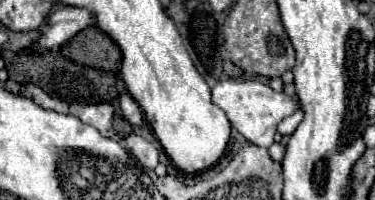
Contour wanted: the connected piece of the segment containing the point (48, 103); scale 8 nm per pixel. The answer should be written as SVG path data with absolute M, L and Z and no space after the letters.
M27 84L25 90L23 90L23 96L31 98L37 106L45 108L45 110L53 110L53 112L61 112L65 114L67 112L67 104L59 98L51 98L49 94L45 94L39 86L33 86L33 84Z

